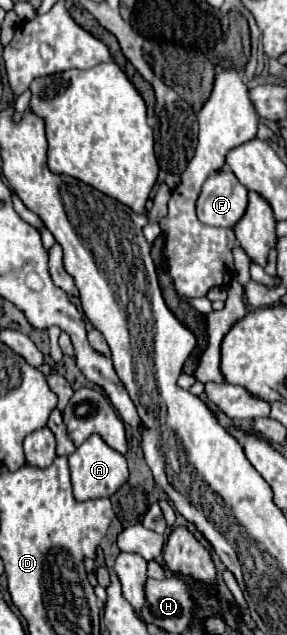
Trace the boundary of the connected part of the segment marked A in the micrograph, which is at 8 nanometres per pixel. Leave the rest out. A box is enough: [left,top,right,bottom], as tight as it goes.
[68,434,128,502]

